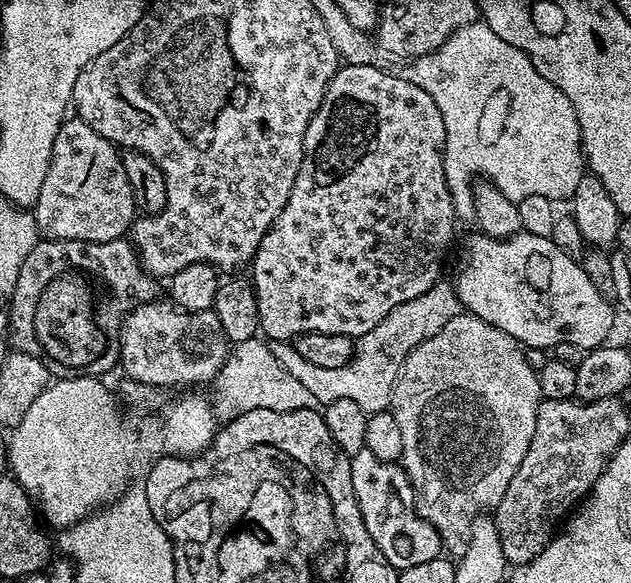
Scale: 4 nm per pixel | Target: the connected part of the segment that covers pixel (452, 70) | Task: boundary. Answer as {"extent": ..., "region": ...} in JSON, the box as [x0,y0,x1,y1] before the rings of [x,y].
{"extent":[407,20,587,219],"region":[[[478,20],[467,24],[463,28],[459,28],[452,34],[448,40],[444,42],[437,50],[431,54],[424,54],[422,58],[412,59],[413,66],[407,71],[409,81],[413,82],[419,88],[423,88],[423,92],[427,92],[427,96],[431,96],[431,100],[435,100],[435,108],[439,108],[439,112],[443,116],[443,124],[445,125],[445,175],[447,176],[447,188],[451,192],[451,200],[454,207],[459,209],[459,214],[465,218],[472,219],[475,215],[475,204],[471,200],[471,181],[469,182],[469,174],[473,174],[476,170],[482,170],[484,177],[493,185],[499,188],[499,192],[503,192],[512,202],[520,204],[527,196],[543,196],[550,200],[558,200],[557,198],[572,199],[575,187],[578,186],[579,180],[583,180],[587,173],[587,163],[585,161],[585,151],[581,148],[581,129],[577,123],[577,110],[571,104],[571,100],[567,100],[567,96],[559,88],[555,88],[555,84],[551,84],[551,80],[547,80],[539,74],[535,68],[535,64],[531,64],[531,60],[519,48],[515,48],[511,44],[507,44],[507,40],[499,40],[499,36],[495,36],[495,32],[491,32],[491,28],[484,20]]]}

